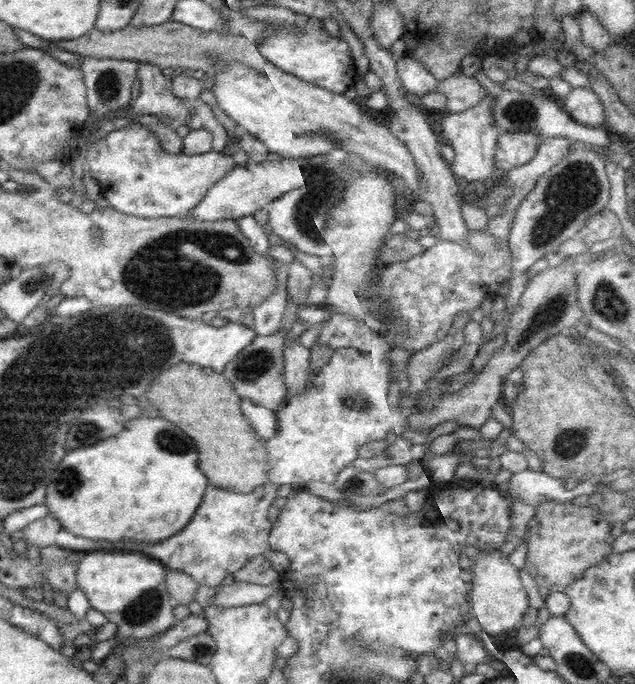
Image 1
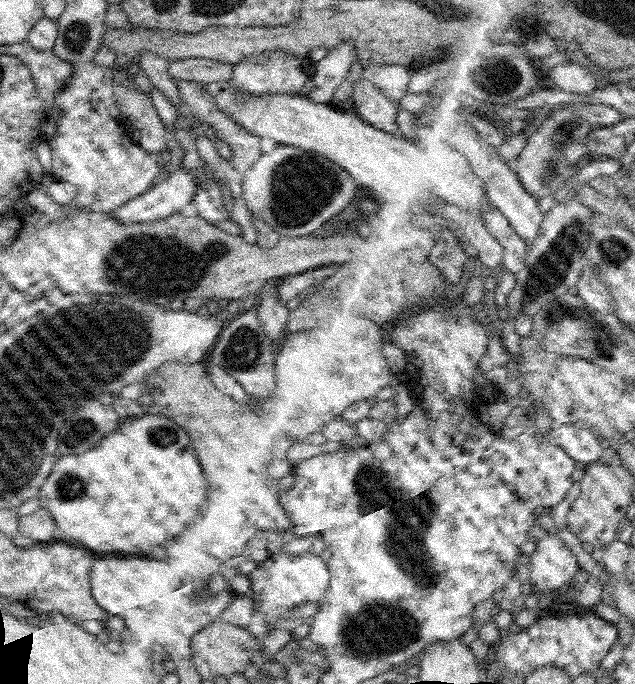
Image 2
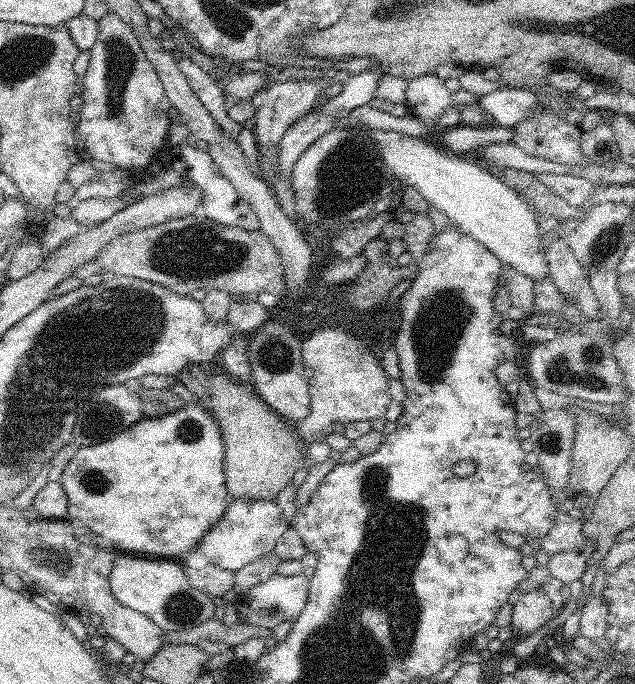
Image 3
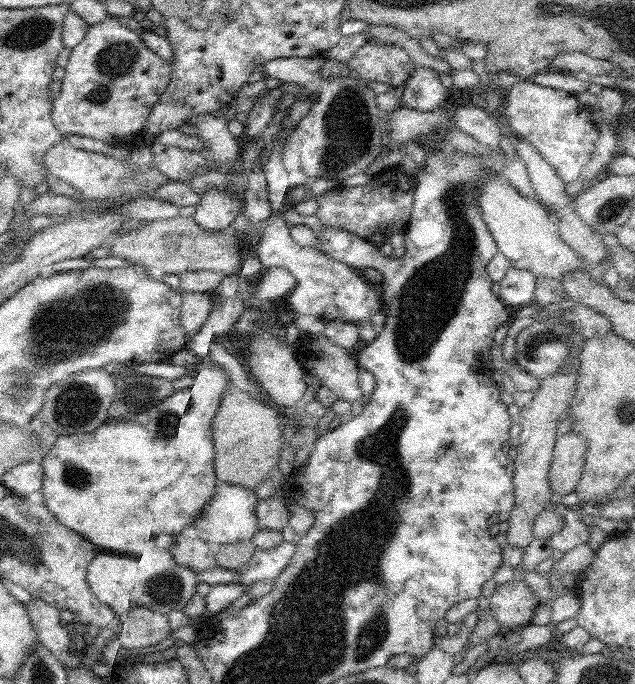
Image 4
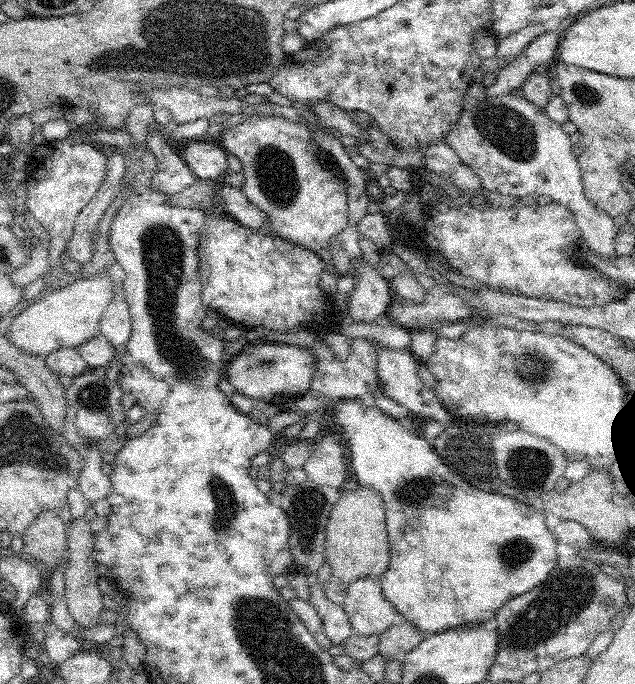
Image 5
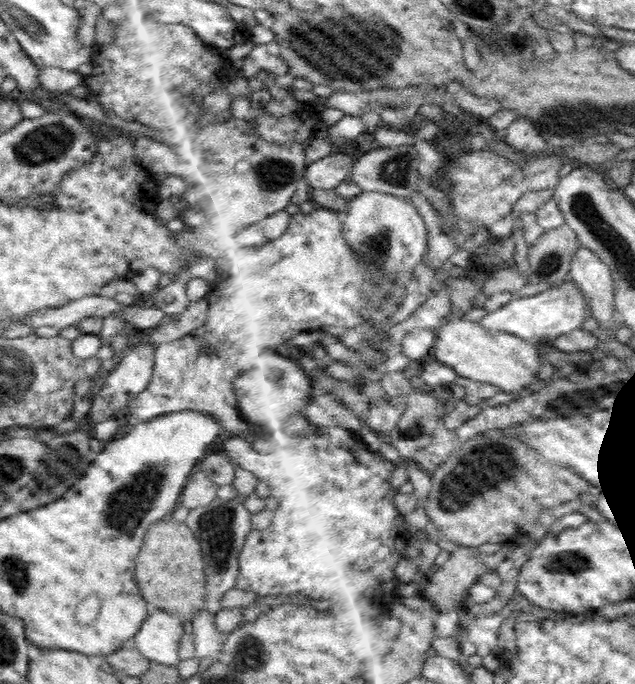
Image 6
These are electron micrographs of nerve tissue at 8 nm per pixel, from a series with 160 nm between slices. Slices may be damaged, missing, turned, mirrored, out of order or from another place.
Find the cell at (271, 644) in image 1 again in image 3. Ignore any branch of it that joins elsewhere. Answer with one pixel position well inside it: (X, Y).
(280, 598)

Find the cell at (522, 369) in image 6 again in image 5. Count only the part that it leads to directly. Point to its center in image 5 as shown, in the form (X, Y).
(71, 315)

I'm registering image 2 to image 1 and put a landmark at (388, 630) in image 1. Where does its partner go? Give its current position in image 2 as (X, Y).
(429, 572)

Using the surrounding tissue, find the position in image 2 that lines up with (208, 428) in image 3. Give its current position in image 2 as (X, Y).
(186, 434)

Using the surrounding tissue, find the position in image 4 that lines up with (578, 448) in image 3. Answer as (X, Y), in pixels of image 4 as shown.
(561, 430)

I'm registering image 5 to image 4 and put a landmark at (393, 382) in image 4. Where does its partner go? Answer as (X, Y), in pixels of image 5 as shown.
(219, 450)

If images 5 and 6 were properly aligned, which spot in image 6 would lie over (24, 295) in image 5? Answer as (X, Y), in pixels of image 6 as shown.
(507, 316)

